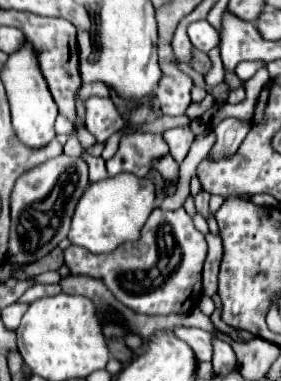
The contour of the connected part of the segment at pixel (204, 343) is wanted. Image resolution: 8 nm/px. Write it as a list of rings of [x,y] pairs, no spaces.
[[[175,328],[175,336],[185,340],[199,362],[211,362],[213,360],[213,348],[211,348],[211,338],[213,334],[201,328]]]

